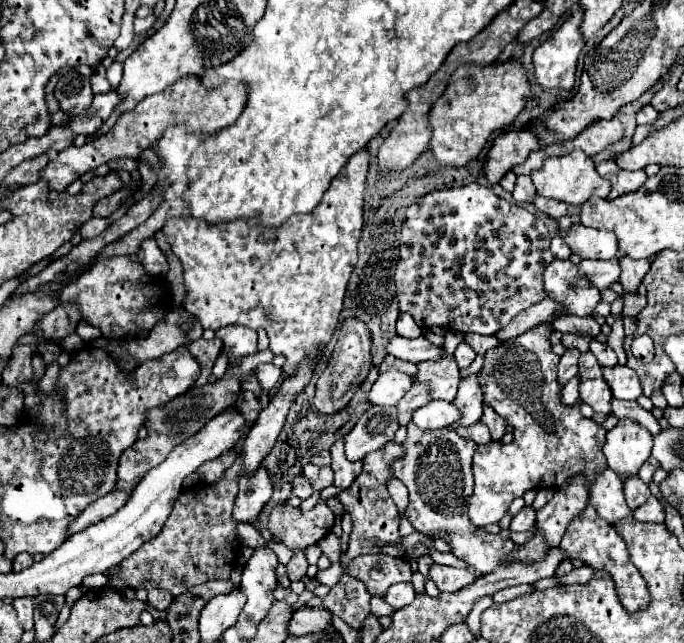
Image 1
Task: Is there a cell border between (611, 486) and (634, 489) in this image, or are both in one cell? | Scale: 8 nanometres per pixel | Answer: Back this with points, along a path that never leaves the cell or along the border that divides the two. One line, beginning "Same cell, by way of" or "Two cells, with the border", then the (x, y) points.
Two cells, with the border (623, 480), (626, 505), (629, 506), (629, 508), (633, 511)

